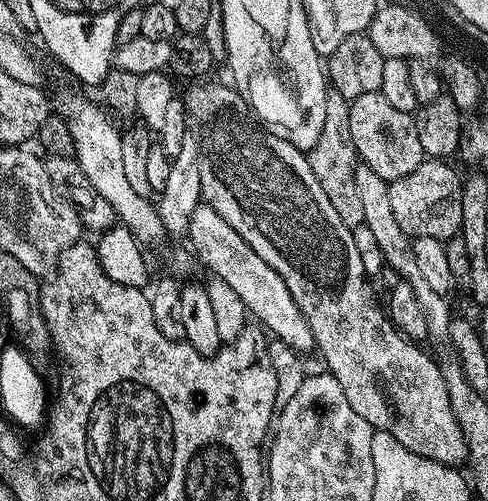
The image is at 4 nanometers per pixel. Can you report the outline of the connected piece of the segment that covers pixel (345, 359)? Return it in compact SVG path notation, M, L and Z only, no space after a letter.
M208 83L193 84L196 86L189 91L188 95L186 94L187 112L191 115L193 113L196 116L197 123L200 124L198 140L203 204L209 205L214 211L218 211L218 215L222 215L222 219L226 219L226 223L230 223L230 227L234 227L234 231L238 231L238 235L242 235L242 239L246 239L246 243L250 243L250 247L254 247L256 254L261 259L266 259L266 263L274 271L278 271L282 283L286 283L286 291L290 291L294 303L298 303L298 311L302 311L302 315L310 327L315 348L317 350L320 348L320 353L324 356L325 363L328 364L325 365L327 372L331 373L334 379L338 379L338 384L342 386L342 392L346 394L346 400L350 403L350 407L354 407L354 411L358 411L358 415L362 415L362 419L366 419L366 423L370 423L373 430L386 431L390 435L394 435L394 439L398 439L398 443L402 443L402 447L414 451L414 455L434 459L443 465L459 466L467 458L468 444L464 442L464 436L458 427L458 419L454 419L454 411L450 407L444 370L439 364L436 366L420 350L422 348L419 344L409 341L398 330L392 328L392 322L388 320L381 298L380 301L376 298L376 293L372 290L371 283L368 282L371 280L369 274L365 273L362 267L362 255L358 255L358 247L354 247L352 230L346 227L346 223L342 223L342 219L338 219L338 211L334 211L334 207L330 207L330 199L326 199L322 187L318 184L318 179L314 179L314 171L310 171L310 163L305 150L278 139L278 135L274 135L270 130L264 128L256 120L252 110L248 108L248 102L244 100L244 96L236 92L231 84L204 84Z

